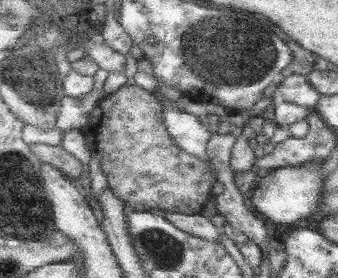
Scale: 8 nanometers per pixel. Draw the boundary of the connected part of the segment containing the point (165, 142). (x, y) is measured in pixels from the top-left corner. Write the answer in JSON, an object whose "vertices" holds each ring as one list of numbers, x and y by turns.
{"vertices":[[124,86,118,92,106,96,90,114,88,124,82,128,88,140,88,148,94,158,100,160,102,172,108,178,108,188,126,202,128,210,148,212,148,210,162,210,162,212,180,212,180,214,202,214,204,204,212,198,212,186,218,182,212,166,182,150,182,146,172,138,168,132,168,124,164,118,164,104,150,92,138,86]]}

